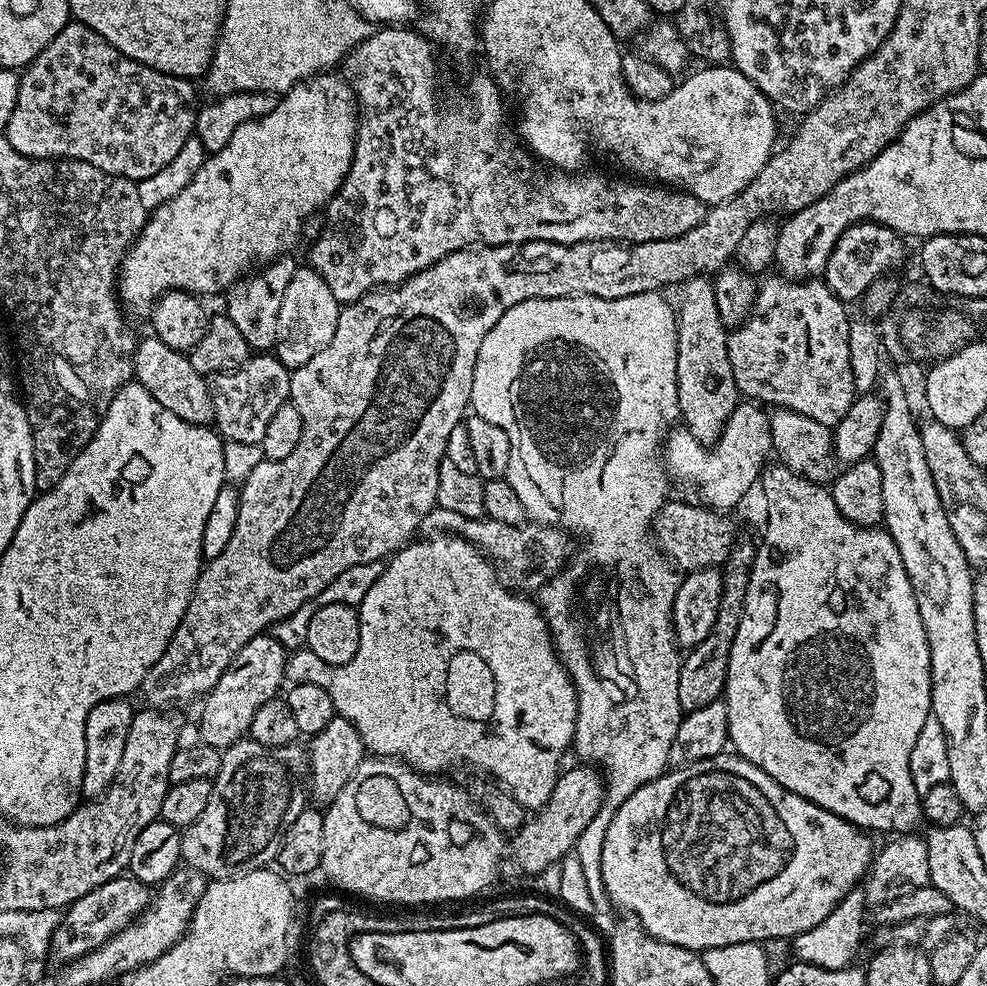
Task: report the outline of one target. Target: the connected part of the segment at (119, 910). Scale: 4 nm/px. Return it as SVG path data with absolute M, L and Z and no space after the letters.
M128 874L116 876L110 882L90 890L90 894L82 894L82 898L78 898L63 909L58 926L52 935L52 942L48 946L47 955L52 956L56 966L70 964L82 958L87 952L93 952L114 934L118 934L133 923L149 903L149 885Z

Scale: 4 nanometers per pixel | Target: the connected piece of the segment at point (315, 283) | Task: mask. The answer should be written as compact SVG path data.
M311 266L297 267L294 278L290 278L286 290L282 294L282 310L278 310L278 338L274 355L287 366L295 370L306 366L318 350L326 350L330 346L330 338L334 338L334 330L338 326L338 314L341 304L334 298L330 286L322 282L322 274L318 274Z

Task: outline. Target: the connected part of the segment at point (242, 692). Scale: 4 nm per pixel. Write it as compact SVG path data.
M271 634L250 638L250 642L246 642L246 646L236 652L235 658L218 678L216 685L203 697L204 709L198 717L203 743L223 750L245 739L258 706L277 699L279 692L276 691L280 684L285 683L284 667L288 658L289 653Z

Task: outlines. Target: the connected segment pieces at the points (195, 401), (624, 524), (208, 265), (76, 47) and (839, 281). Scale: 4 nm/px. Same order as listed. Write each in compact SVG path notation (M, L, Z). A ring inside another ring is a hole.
M148 334L148 337L141 339L136 346L136 357L132 360L135 383L146 386L154 398L158 398L161 406L166 406L170 414L178 414L191 424L203 424L205 426L213 423L212 415L212 392L209 381L194 366L190 366L187 355L162 342L155 334Z
M660 292L630 294L613 300L597 296L563 296L518 302L518 306L510 306L506 314L494 322L490 334L482 338L482 350L478 350L474 366L471 411L506 430L506 438L510 438L510 466L506 478L510 486L514 486L514 494L518 494L522 506L526 506L533 521L555 524L569 534L585 532L590 543L600 544L599 551L603 553L573 555L565 572L553 576L538 589L538 607L548 623L552 644L577 691L576 733L572 739L574 752L584 759L581 761L599 769L604 782L604 803L586 830L582 830L574 849L578 862L582 862L582 871L586 873L586 884L590 886L593 898L605 895L602 842L606 842L606 830L616 808L622 806L634 790L663 776L669 767L670 746L674 746L674 734L678 734L682 719L678 702L682 656L678 648L668 648L668 644L660 644L660 656L656 656L656 644L652 644L648 664L636 664L634 668L626 642L622 604L648 596L646 586L626 588L618 598L614 598L608 586L586 588L598 586L608 576L578 572L576 568L580 565L608 568L612 562L606 555L611 551L612 556L620 560L620 568L624 568L624 564L636 564L640 576L644 576L644 584L652 580L656 592L668 596L668 592L678 590L681 577L677 569L656 547L650 535L653 520L670 496L670 477L662 463L662 441L680 420L677 370L676 312ZM632 672L638 674L640 698L622 708L612 706L604 688L612 688L612 684L628 684ZM592 676L602 692L592 692Z
M329 70L320 73L319 76L311 76L309 80L294 85L290 91L283 93L277 99L274 110L270 114L261 116L259 120L242 122L238 130L222 146L222 150L211 153L207 157L204 165L181 193L174 195L165 204L158 205L150 212L147 220L144 221L144 229L136 235L136 241L128 248L128 253L124 255L124 261L120 264L120 275L118 277L118 295L121 305L129 317L147 317L155 308L157 300L166 292L190 292L197 297L212 296L215 292L227 293L232 285L240 281L243 276L249 275L253 270L259 270L265 264L279 260L281 256L289 255L293 251L292 247L300 240L300 231L304 228L304 220L308 220L316 211L319 213L327 204L332 201L334 194L342 186L346 174L352 165L354 150L356 149L356 129L358 127L358 105L356 94L352 91L351 83L343 75L335 76L335 71Z
M70 22L61 30L58 38L54 38L54 42L50 42L50 46L46 46L46 50L39 52L32 59L32 63L23 69L18 86L18 98L14 102L14 114L10 114L10 122L6 129L6 138L10 146L14 146L14 150L18 150L18 154L23 156L33 156L39 160L81 160L90 166L98 166L98 170L106 170L106 174L125 176L127 180L139 182L150 178L151 175L158 173L158 170L169 165L177 157L178 150L186 144L186 140L194 136L198 103L196 104L196 88L192 84L195 83L191 79L171 76L154 70L142 62L132 60L114 46L110 46L110 42L102 38L102 34L90 30L85 24Z
M851 224L842 234L842 238L838 238L838 242L834 244L834 250L830 252L830 262L826 262L822 279L839 300L859 301L872 282L887 277L892 272L891 268L896 268L903 262L904 244L905 237L885 224Z

